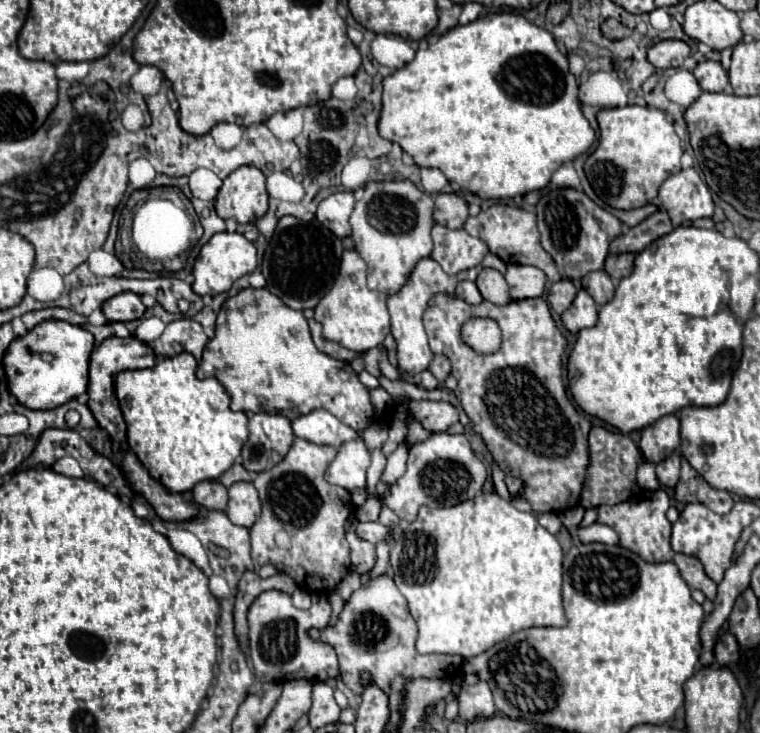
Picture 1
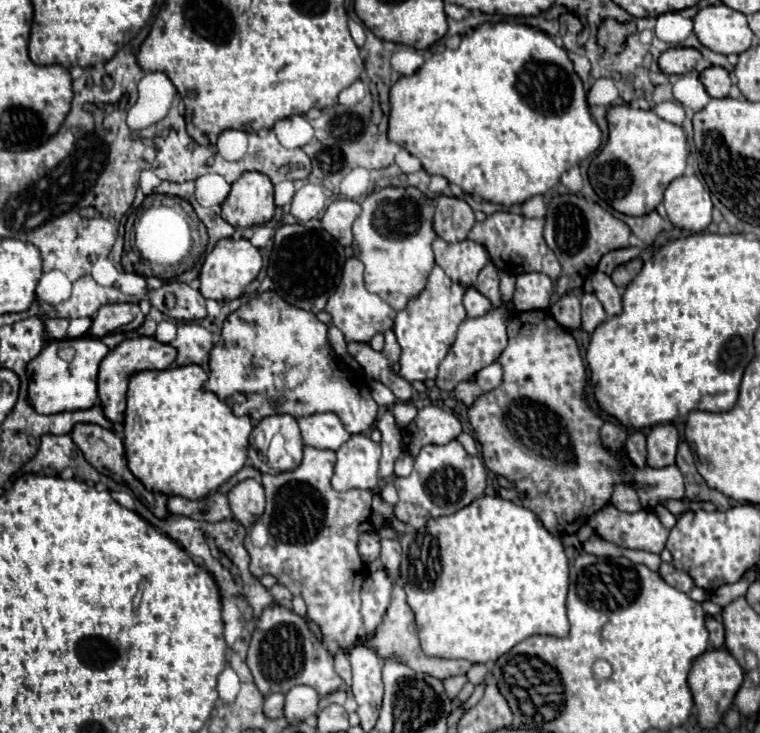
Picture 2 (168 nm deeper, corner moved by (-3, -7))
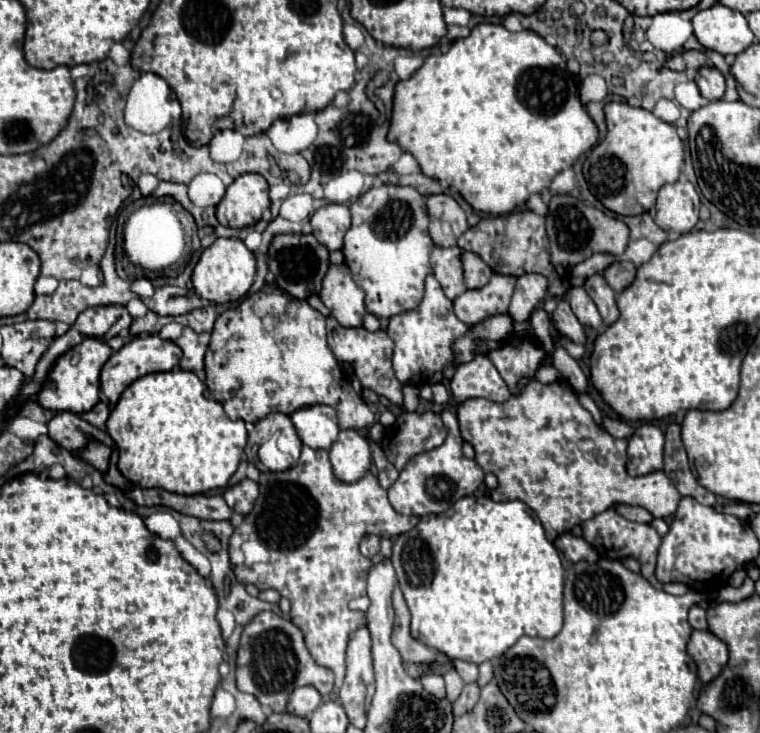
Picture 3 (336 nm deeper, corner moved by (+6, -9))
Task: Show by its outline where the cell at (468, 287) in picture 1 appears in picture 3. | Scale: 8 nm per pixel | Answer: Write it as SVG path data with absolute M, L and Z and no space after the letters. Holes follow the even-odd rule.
M493 275L483 289L467 289L453 301L455 315L465 325L473 325L495 313L507 313L515 281L509 275Z

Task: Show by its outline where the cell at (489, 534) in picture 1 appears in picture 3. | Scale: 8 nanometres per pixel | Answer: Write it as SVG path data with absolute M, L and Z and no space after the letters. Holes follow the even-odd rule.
M469 495L469 497L459 499L451 509L447 509L447 513L421 517L419 523L411 531L407 531L407 533L403 533L395 539L391 563L397 571L399 587L403 591L403 597L405 597L405 601L409 605L409 611L411 611L411 617L413 617L411 619L413 639L417 639L417 641L421 641L421 643L425 643L433 649L439 649L439 651L447 653L447 657L451 657L451 659L461 659L461 661L469 661L469 663L479 665L483 661L501 657L523 635L551 639L561 631L561 627L563 627L563 565L561 565L561 557L559 557L557 549L553 547L553 543L547 541L539 519L533 517L527 509L529 507L521 501L499 501L497 503L491 497Z

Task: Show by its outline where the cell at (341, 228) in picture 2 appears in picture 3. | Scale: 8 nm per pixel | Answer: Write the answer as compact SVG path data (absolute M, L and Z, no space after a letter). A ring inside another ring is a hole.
M327 203L317 209L311 217L313 235L319 243L323 243L329 251L337 251L343 247L343 235L351 227L351 213L347 205Z

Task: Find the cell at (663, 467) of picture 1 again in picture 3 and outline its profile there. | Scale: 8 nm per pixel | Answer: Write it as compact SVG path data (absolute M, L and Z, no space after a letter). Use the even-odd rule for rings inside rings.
M511 335L503 341L501 349L489 351L487 356L501 373L501 377L507 381L507 387L511 391L511 397L503 403L495 403L489 399L471 399L459 407L459 429L465 441L469 441L475 449L475 461L485 473L493 473L499 481L499 491L503 497L493 499L519 499L525 505L529 505L539 521L543 523L543 529L547 533L549 541L555 541L559 535L571 531L575 525L595 517L597 513L603 513L605 509L625 503L625 505L639 505L647 509L653 517L669 517L675 513L679 505L679 493L675 485L667 479L663 471L655 471L647 475L647 481L639 481L637 477L629 477L627 473L627 441L613 439L607 431L595 425L591 413L583 409L573 395L573 391L565 389L563 385L543 385L535 379L537 369L541 367L547 353L539 347L539 343L533 337L517 337ZM529 377L527 385L519 385ZM585 441L591 443L585 445Z

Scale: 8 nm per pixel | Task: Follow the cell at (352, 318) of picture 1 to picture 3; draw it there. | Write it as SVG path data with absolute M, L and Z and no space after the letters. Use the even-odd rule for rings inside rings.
M347 265L329 267L319 297L341 327L363 327L363 317L367 315L365 291L357 287Z

